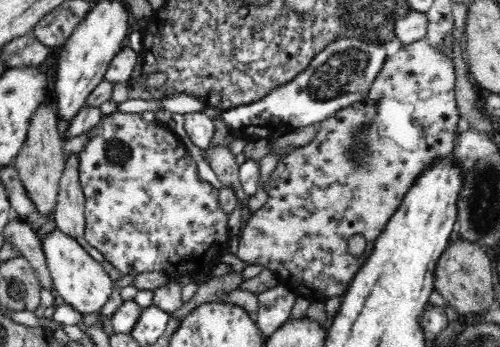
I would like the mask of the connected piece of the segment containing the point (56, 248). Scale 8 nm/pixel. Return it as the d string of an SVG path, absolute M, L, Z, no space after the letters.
M59 227L46 232L40 238L40 243L60 302L70 304L75 310L82 312L84 316L98 311L109 298L113 286L103 265L89 255L89 252L81 246L76 238L63 233Z

